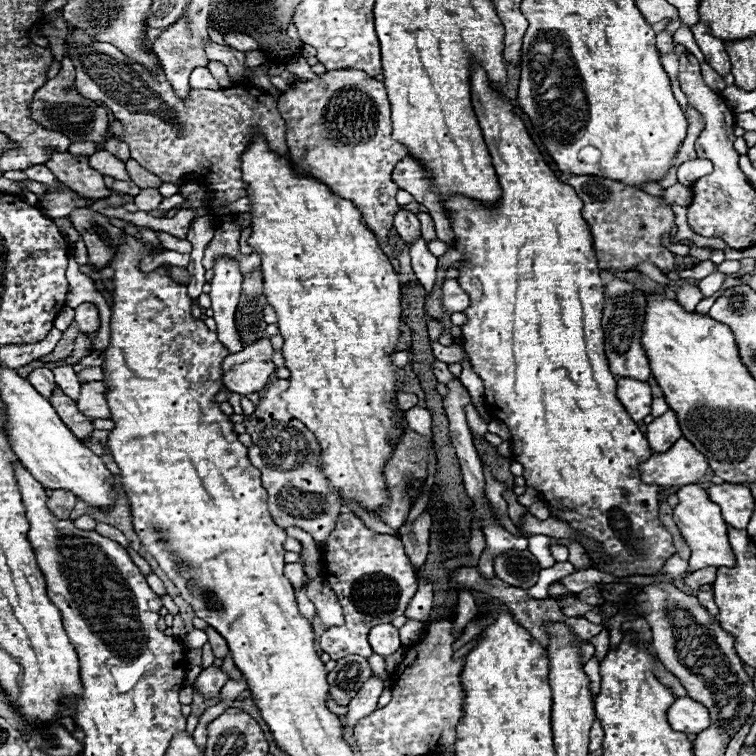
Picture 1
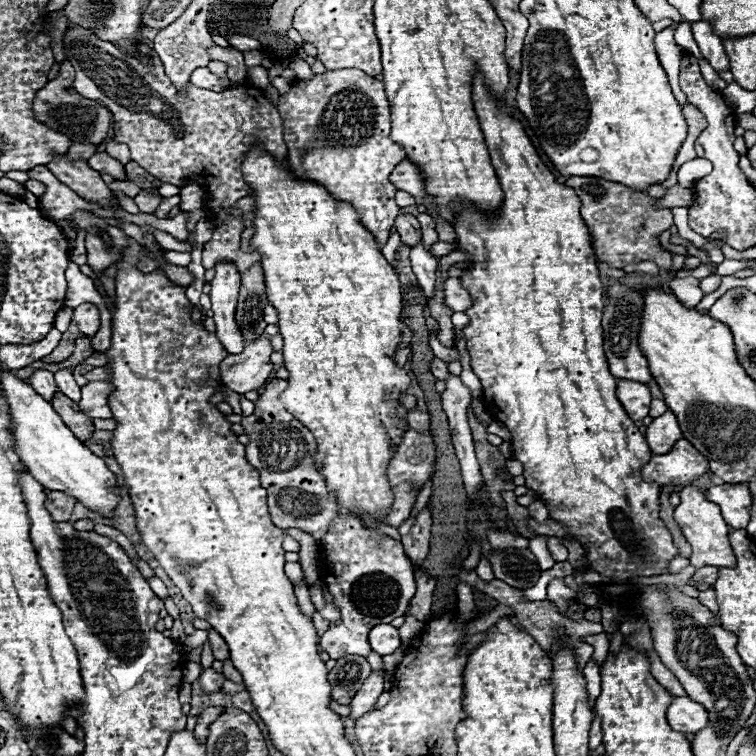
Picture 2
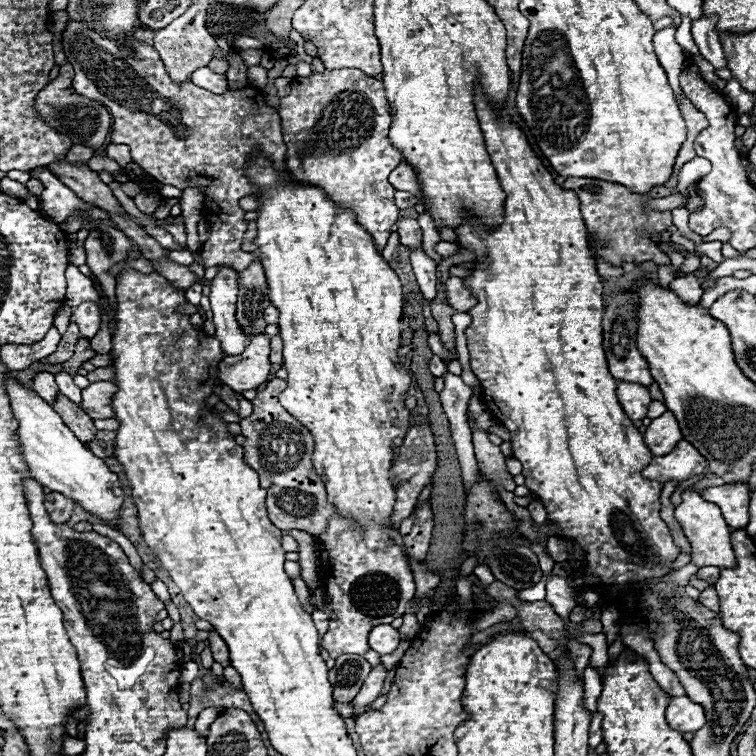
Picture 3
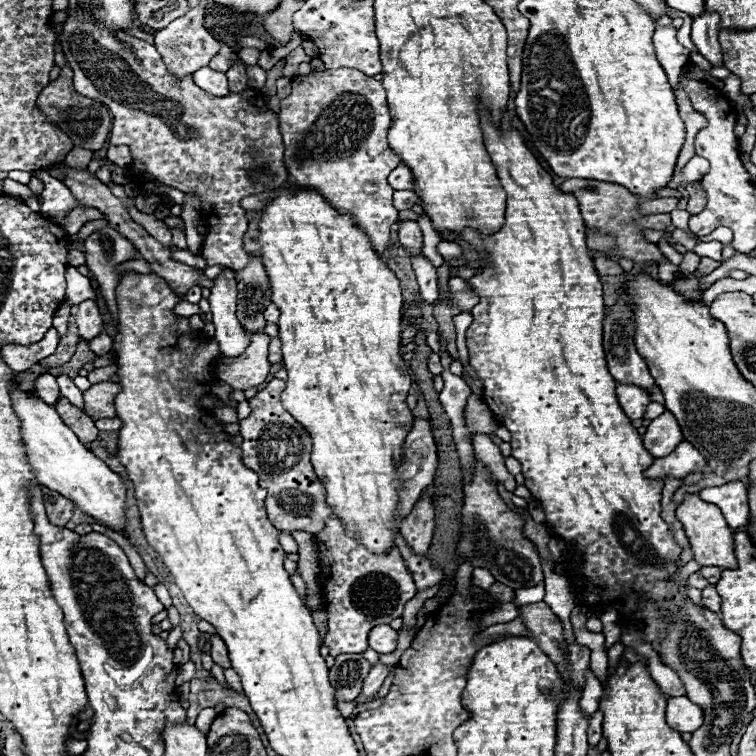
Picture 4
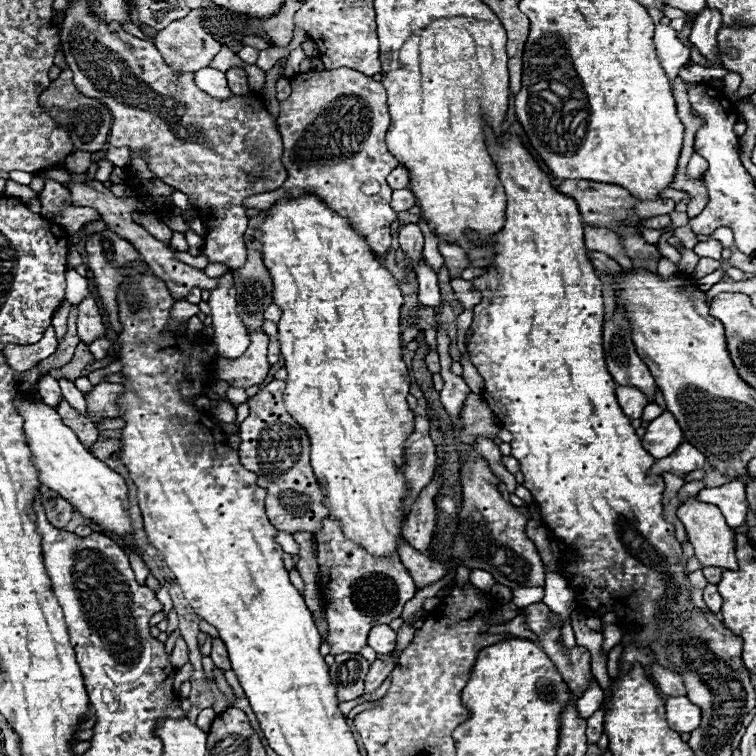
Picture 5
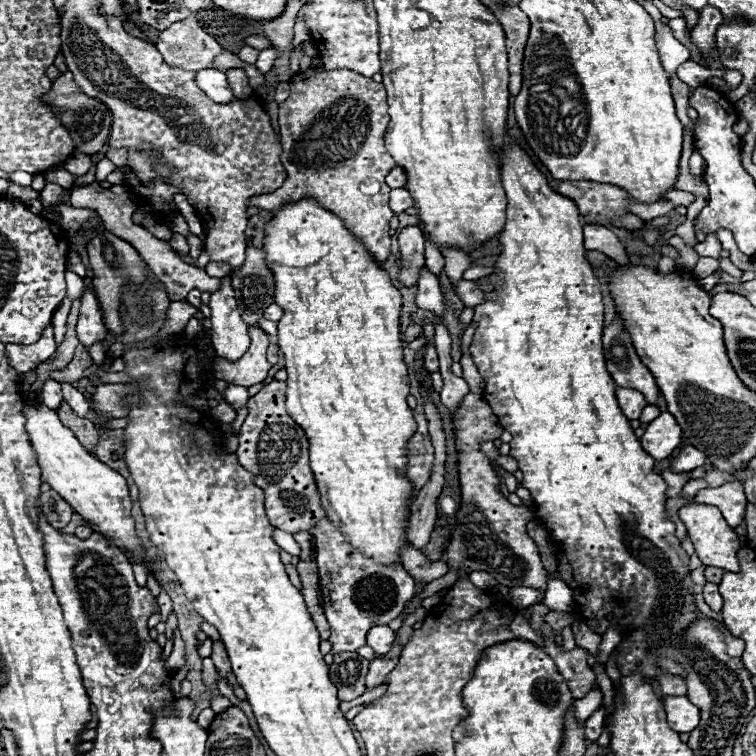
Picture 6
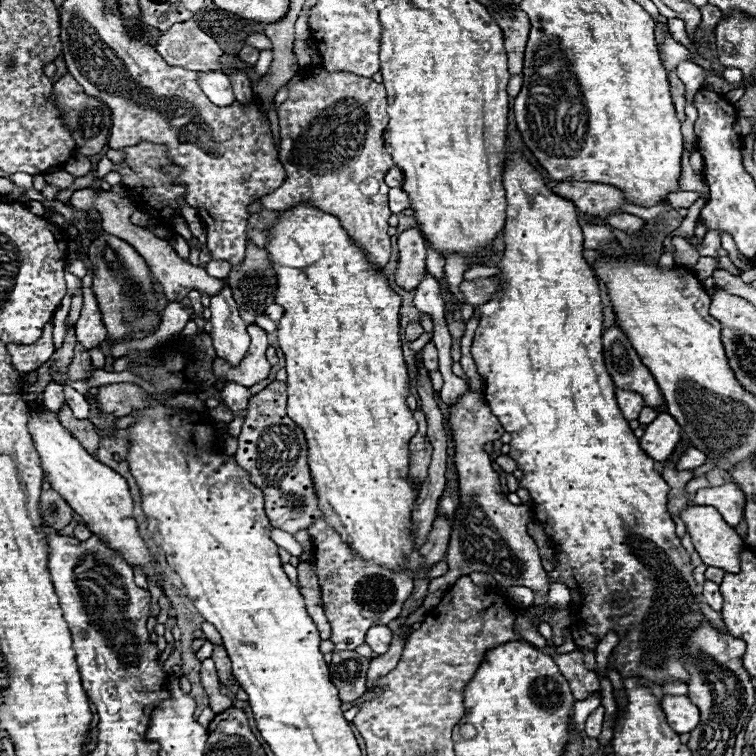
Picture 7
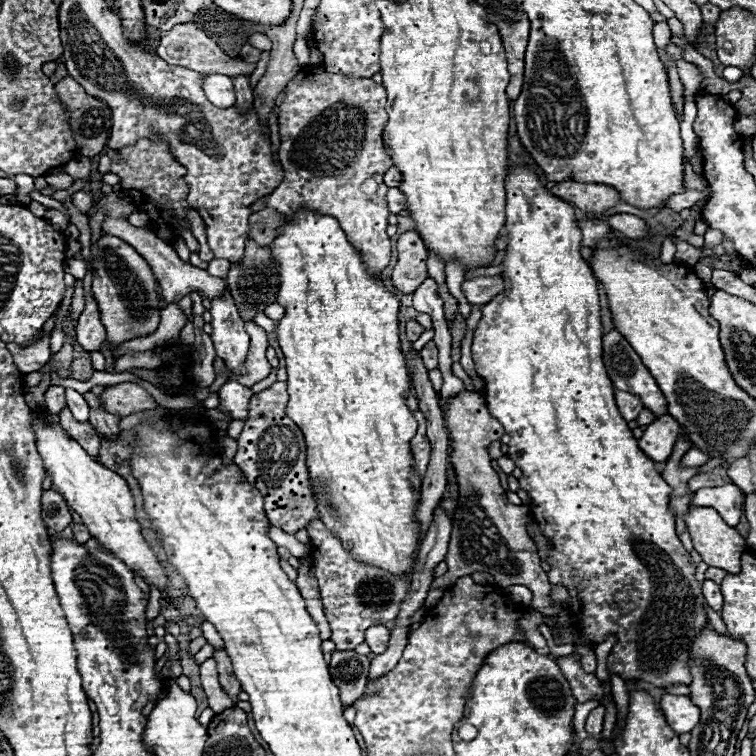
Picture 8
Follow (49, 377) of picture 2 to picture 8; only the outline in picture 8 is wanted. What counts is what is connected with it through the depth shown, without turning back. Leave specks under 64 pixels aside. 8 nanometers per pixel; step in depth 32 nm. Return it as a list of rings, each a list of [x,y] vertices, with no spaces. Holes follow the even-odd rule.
[[[50,386],[46,392],[46,410],[52,412],[52,416],[58,416],[66,408],[66,396],[62,386]]]

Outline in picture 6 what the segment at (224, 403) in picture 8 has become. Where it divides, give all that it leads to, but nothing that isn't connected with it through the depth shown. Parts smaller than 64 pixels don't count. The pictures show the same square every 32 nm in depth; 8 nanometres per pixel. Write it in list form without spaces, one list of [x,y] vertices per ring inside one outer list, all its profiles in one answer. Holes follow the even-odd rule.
[[[228,384],[228,388],[224,390],[224,400],[234,408],[234,410],[240,410],[246,406],[250,394],[246,388],[242,386],[236,386],[236,384]]]

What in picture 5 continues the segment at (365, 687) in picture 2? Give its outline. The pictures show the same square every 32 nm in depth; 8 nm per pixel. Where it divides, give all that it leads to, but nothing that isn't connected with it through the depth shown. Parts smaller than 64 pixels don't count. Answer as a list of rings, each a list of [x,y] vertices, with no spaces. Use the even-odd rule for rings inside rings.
[[[376,660],[376,662],[370,666],[370,672],[368,672],[368,676],[366,676],[366,688],[364,688],[364,692],[376,690],[376,688],[386,680],[386,676],[394,670],[394,666],[396,666],[396,662]]]

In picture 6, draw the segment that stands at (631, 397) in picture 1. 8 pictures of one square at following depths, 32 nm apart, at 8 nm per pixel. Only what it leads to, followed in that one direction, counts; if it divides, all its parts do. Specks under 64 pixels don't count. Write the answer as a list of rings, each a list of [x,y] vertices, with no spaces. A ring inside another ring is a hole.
[[[616,388],[616,398],[618,398],[618,404],[628,420],[636,420],[640,416],[642,408],[646,406],[644,396],[630,388]]]

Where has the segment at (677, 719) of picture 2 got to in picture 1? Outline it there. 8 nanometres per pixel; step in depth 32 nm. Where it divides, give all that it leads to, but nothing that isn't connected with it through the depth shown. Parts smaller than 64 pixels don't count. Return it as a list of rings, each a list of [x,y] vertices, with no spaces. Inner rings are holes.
[[[684,696],[676,698],[674,704],[668,708],[668,722],[678,732],[698,734],[710,726],[710,716],[700,702]]]

